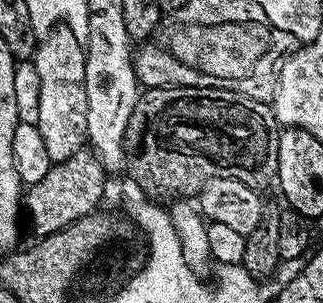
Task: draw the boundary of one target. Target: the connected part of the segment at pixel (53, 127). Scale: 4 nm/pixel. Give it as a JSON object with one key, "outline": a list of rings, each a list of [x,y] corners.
{"outline":[[[62,25],[38,40],[33,62],[41,76],[41,117],[38,129],[45,137],[45,149],[52,163],[60,163],[87,143],[87,106],[85,105],[85,61],[87,53],[79,38]]]}

